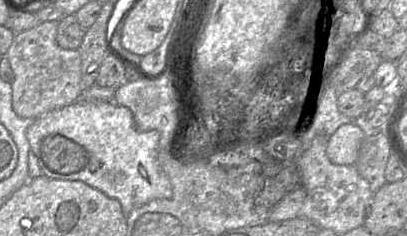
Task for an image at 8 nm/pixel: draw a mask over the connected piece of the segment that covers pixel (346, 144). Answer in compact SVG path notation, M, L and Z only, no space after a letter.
M354 121L343 124L328 138L326 154L334 164L354 165L365 137Z

